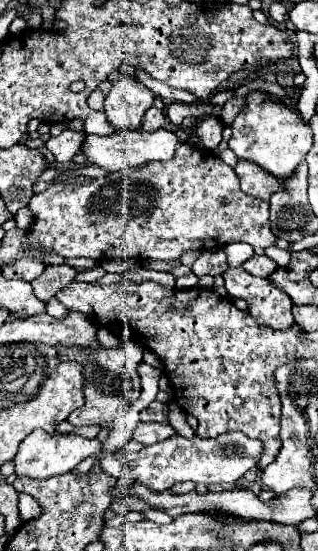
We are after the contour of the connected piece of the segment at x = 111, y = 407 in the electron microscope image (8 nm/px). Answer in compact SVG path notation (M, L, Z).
M124 341L116 349L96 349L96 347L80 347L80 345L56 345L58 357L62 361L78 361L82 365L82 375L84 375L84 397L86 403L80 409L74 409L68 417L72 425L102 425L108 421L114 421L116 417L122 415L126 407L130 407L142 393L140 387L140 375L138 375L138 365L142 361L144 347L132 341Z

